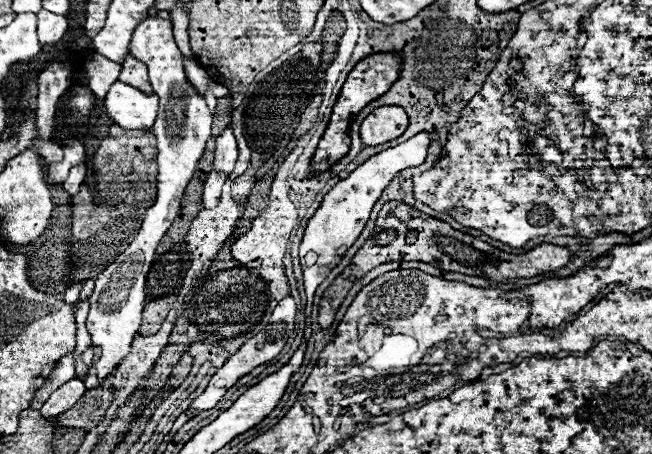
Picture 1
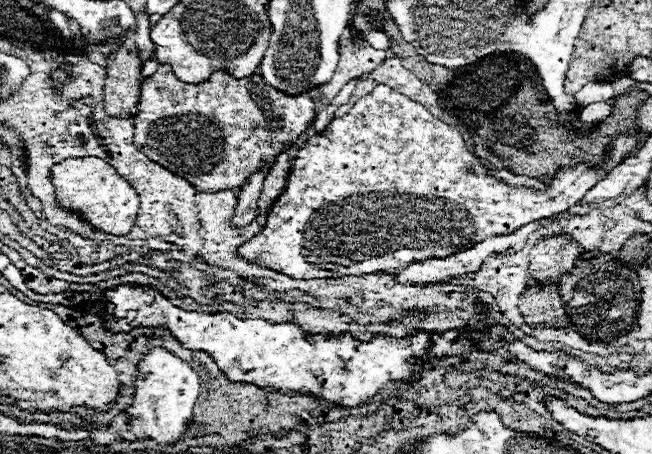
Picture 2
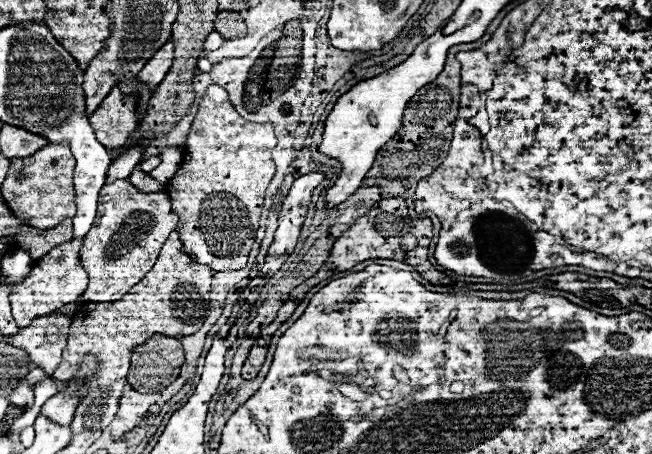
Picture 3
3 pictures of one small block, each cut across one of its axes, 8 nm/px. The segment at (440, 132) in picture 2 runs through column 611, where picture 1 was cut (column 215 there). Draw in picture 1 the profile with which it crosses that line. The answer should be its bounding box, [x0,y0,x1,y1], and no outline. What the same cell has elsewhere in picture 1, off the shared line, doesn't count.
[214,128,238,174]

